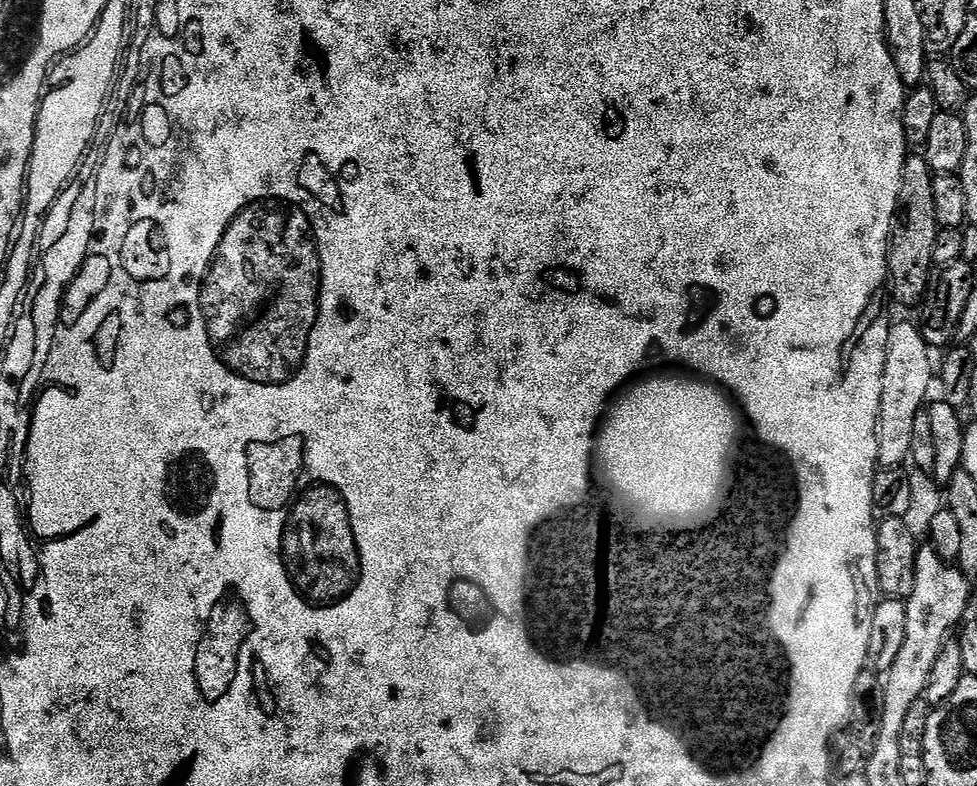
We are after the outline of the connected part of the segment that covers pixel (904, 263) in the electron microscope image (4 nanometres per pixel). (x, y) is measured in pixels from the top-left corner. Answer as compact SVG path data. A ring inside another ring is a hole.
M909 155L905 159L903 172L904 183L901 185L900 223L893 231L889 249L890 288L892 284L892 294L895 300L902 306L916 306L923 300L924 296L928 292L930 274L931 272L934 272L934 245L937 241L937 234L940 227L937 222L936 211L934 210L932 177L933 173L931 168L923 155Z

